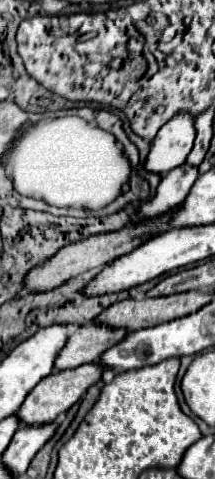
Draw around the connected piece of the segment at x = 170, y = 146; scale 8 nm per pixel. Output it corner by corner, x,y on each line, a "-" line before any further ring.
179,113
159,129
157,137
151,143
151,151
143,169
155,175
165,175
171,169
183,165
191,151
193,139
193,117
189,113

